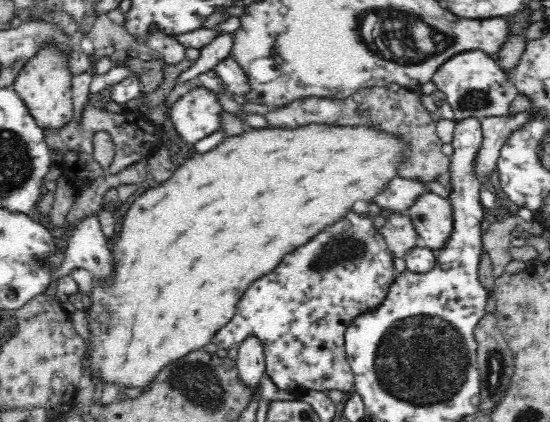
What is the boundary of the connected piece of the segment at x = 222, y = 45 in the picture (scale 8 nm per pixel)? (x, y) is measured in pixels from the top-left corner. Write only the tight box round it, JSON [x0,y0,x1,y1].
[176,33,233,84]

